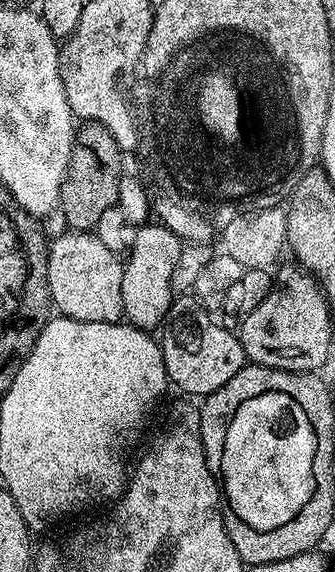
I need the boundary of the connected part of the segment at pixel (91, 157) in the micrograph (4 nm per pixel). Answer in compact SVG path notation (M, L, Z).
M86 122L75 131L74 149L60 197L60 213L66 219L67 229L75 232L94 230L104 210L119 202L122 190L120 160L104 125Z

